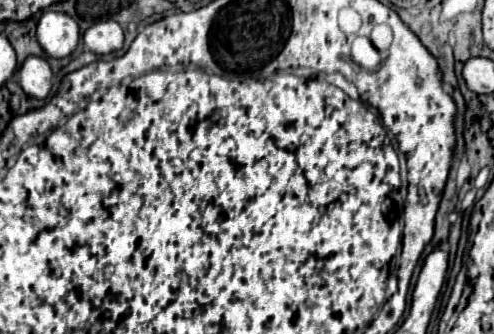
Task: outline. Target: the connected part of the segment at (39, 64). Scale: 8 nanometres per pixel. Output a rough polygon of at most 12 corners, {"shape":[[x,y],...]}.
{"shape":[[27,56],[19,84],[27,96],[45,98],[51,90],[51,66]]}

